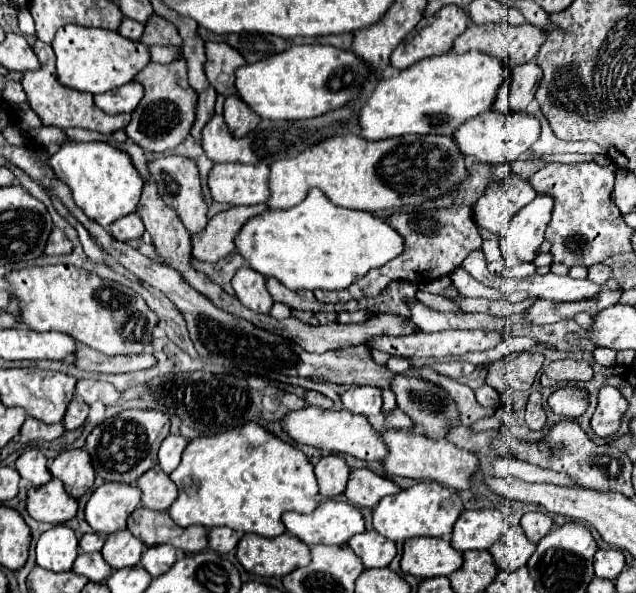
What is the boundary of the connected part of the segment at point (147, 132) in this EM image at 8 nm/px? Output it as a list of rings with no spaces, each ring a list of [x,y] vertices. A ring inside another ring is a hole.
[[[179,59],[169,65],[149,63],[143,71],[139,71],[133,81],[141,83],[145,89],[145,95],[131,115],[129,125],[125,127],[127,137],[143,147],[145,151],[161,153],[175,149],[191,131],[191,125],[195,121],[195,105],[197,105],[197,93],[187,83],[187,65],[185,59]]]

